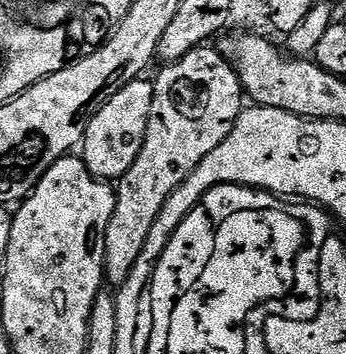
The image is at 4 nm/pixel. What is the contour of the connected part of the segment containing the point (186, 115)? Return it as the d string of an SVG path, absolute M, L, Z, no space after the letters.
M211 47L194 48L176 64L166 65L159 77L154 77L155 93L153 106L149 110L149 126L145 130L145 142L141 146L141 154L137 154L137 162L133 162L133 166L129 166L129 170L117 182L113 218L109 218L109 226L105 230L103 271L108 285L120 286L129 278L130 271L141 255L149 230L152 229L153 222L157 220L167 200L174 197L180 187L186 185L187 179L199 170L205 157L213 154L213 150L217 150L217 146L221 146L221 142L229 138L237 118L243 112L245 93L239 75L231 67L226 55L220 49L218 52Z

